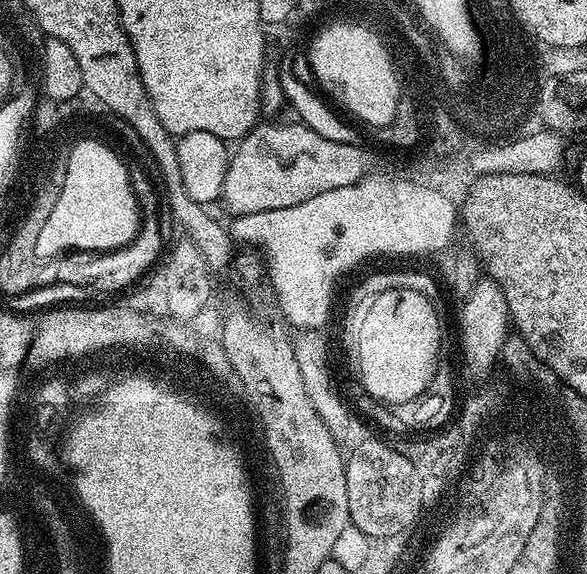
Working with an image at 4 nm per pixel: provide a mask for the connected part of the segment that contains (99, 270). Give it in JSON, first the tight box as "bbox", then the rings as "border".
{"bbox":[68,166,164,294],"border":[[[135,166],[129,167],[128,177],[132,183],[132,192],[136,195],[137,205],[143,213],[140,226],[136,230],[136,237],[129,244],[123,244],[121,248],[113,248],[107,252],[75,251],[73,260],[68,260],[68,268],[72,268],[74,281],[81,289],[108,287],[110,291],[116,292],[115,294],[123,293],[131,289],[137,283],[135,280],[160,256],[160,247],[164,244],[164,232],[160,229],[162,200],[158,195],[157,185],[155,188],[151,178]]]}

